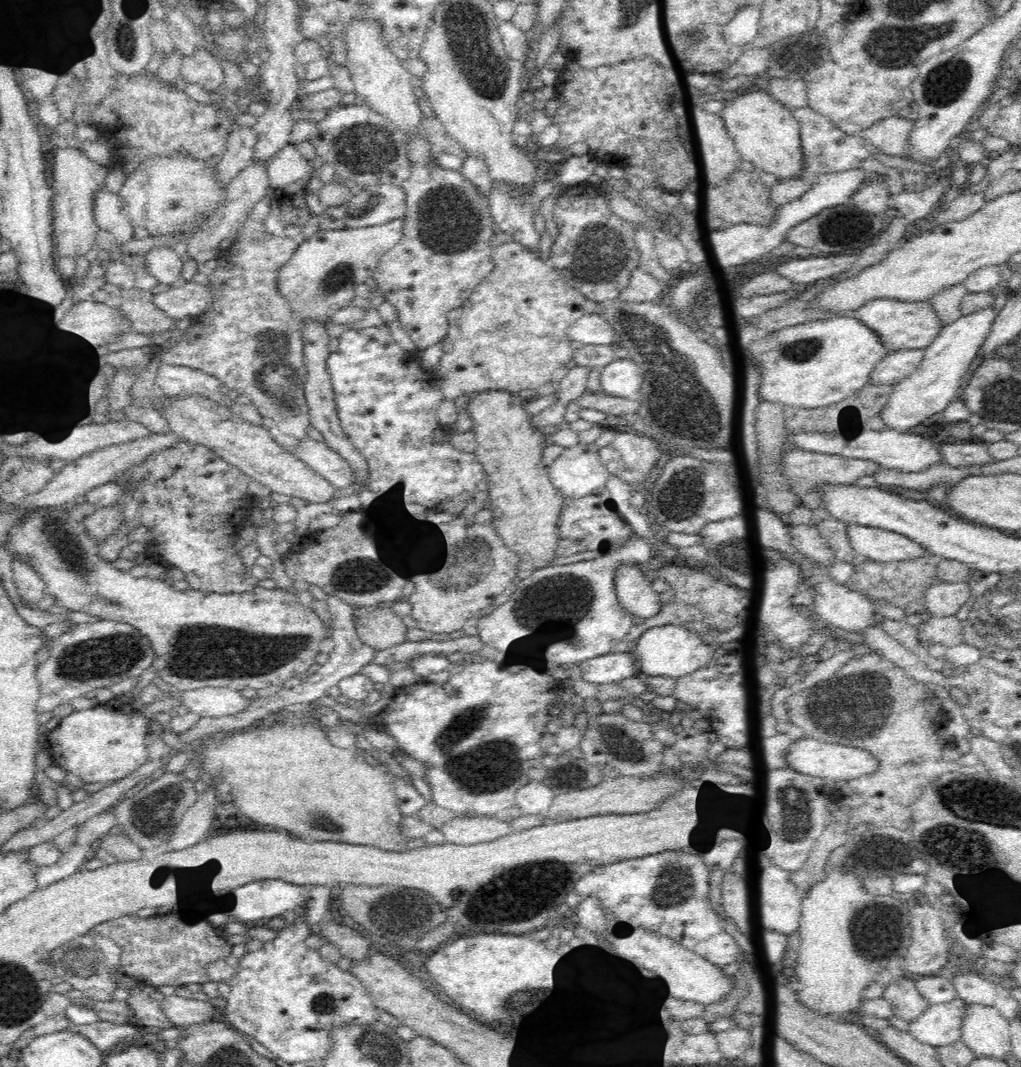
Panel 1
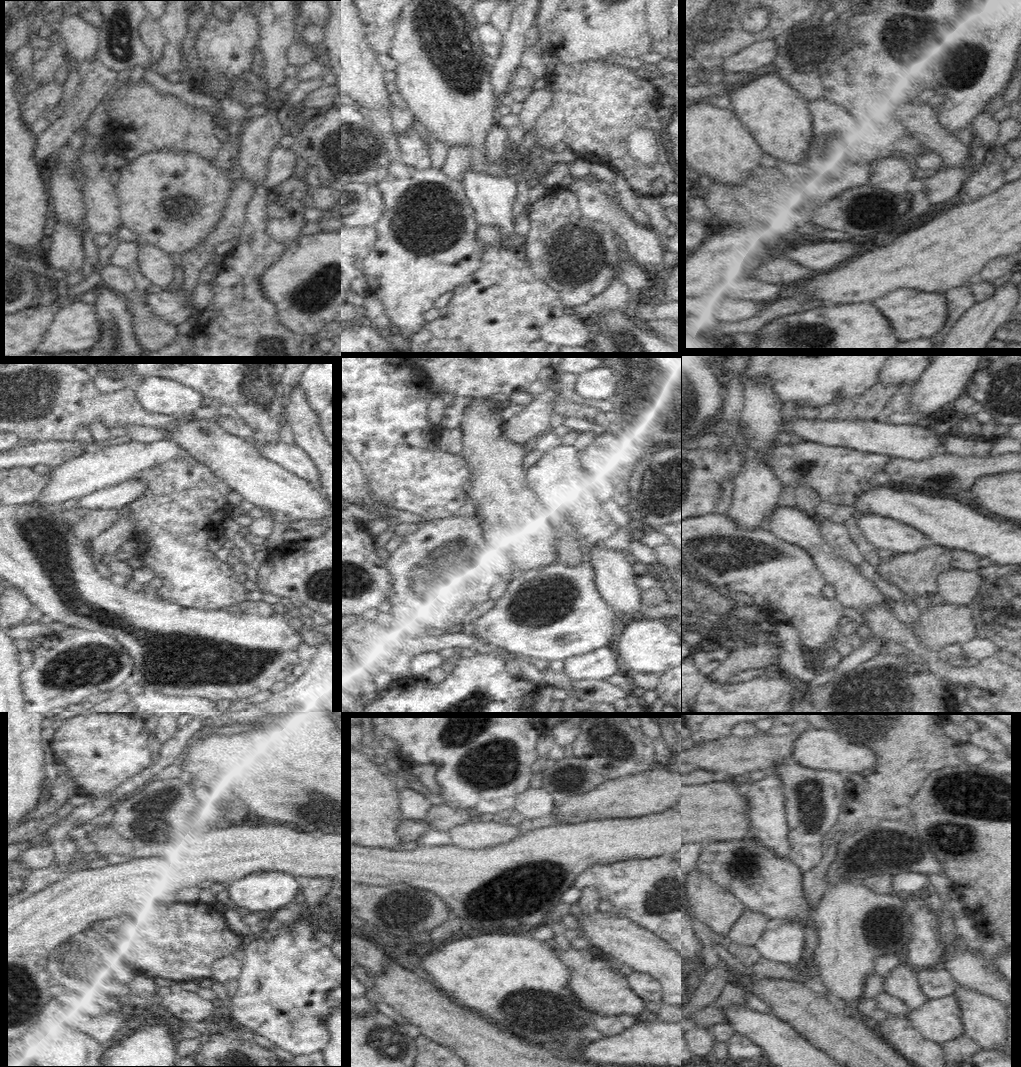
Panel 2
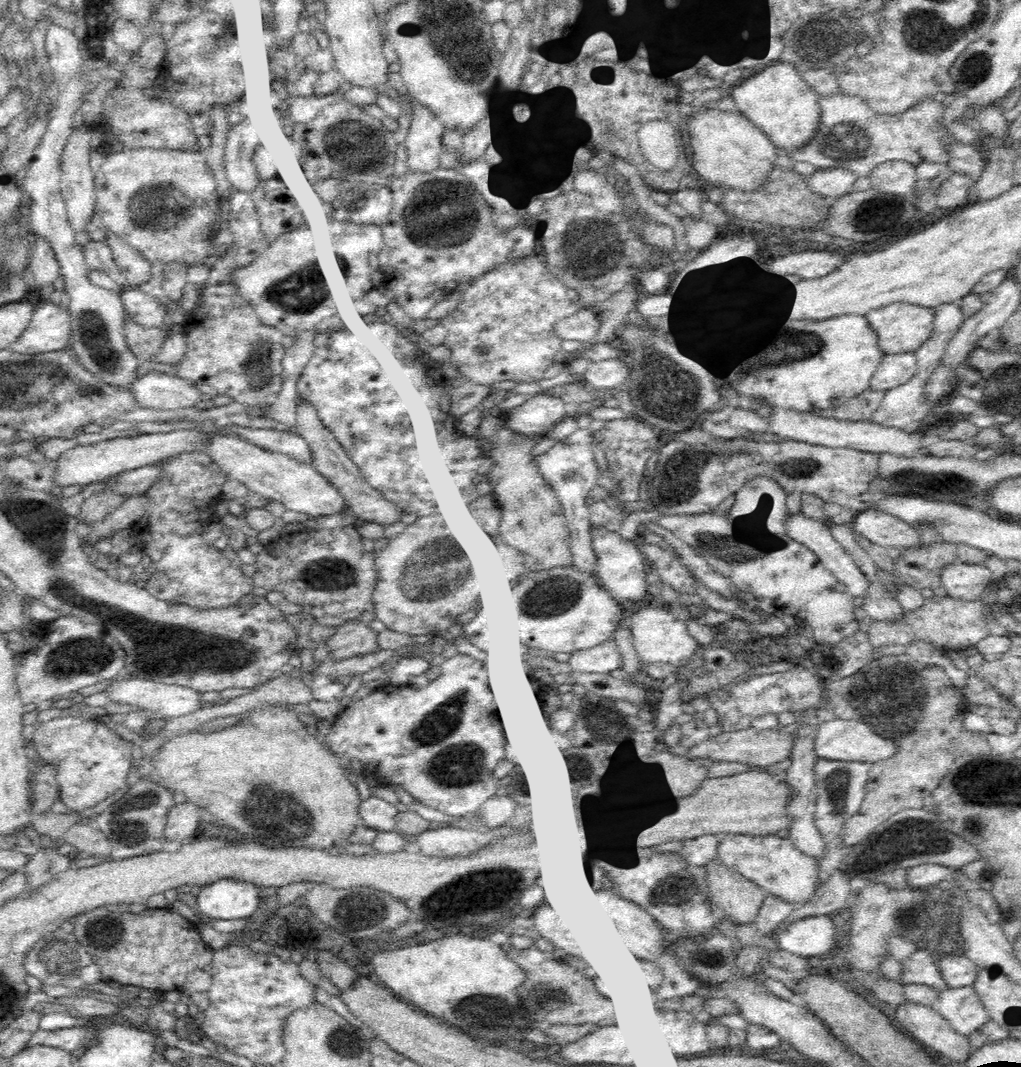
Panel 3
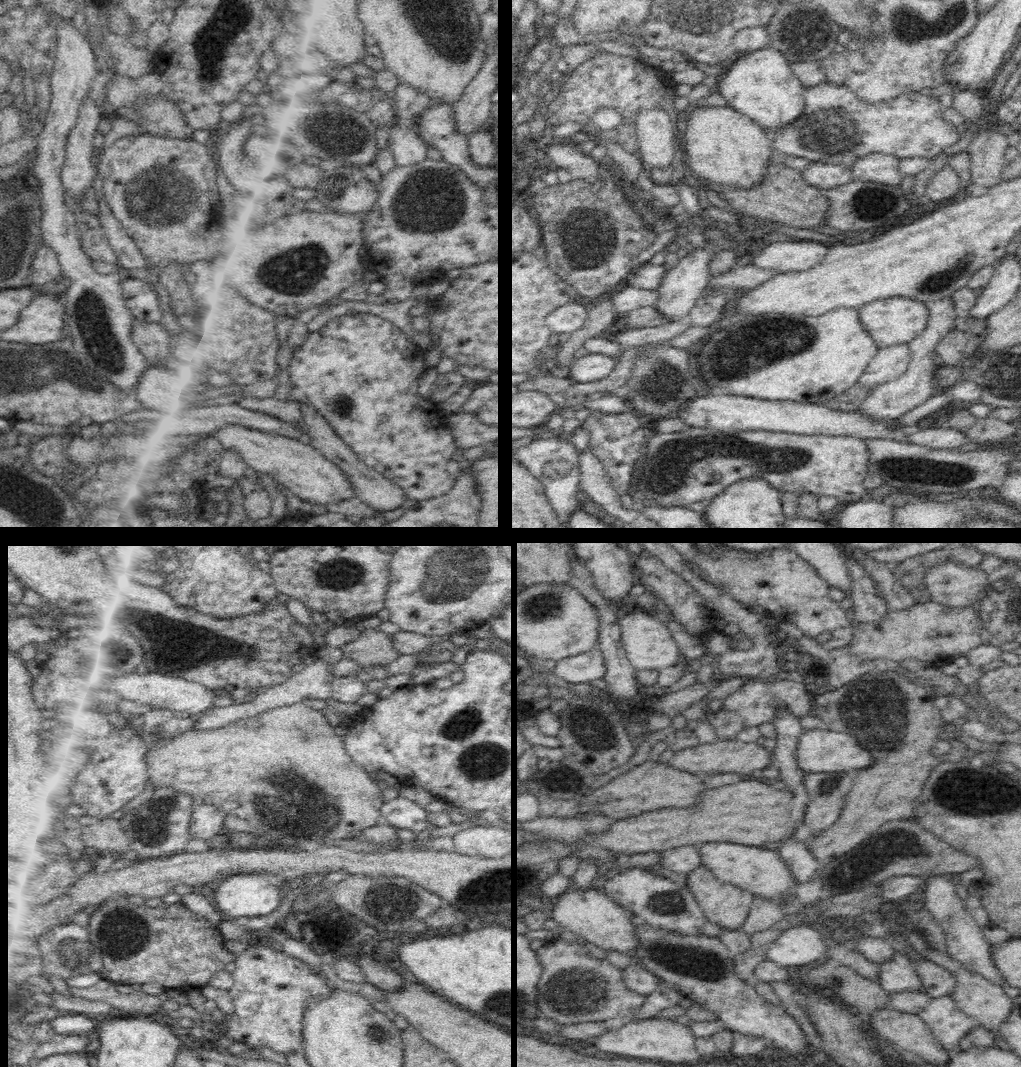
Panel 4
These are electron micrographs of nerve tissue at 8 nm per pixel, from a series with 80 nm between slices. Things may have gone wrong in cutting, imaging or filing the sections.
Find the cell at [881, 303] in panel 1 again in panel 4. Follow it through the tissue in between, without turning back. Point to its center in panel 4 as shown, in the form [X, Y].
[895, 321]

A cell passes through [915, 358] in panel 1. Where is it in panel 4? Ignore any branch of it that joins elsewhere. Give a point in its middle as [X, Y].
[889, 364]

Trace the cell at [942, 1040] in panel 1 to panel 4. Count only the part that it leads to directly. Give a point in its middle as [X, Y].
[948, 1024]

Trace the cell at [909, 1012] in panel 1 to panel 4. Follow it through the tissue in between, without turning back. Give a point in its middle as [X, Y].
[900, 975]

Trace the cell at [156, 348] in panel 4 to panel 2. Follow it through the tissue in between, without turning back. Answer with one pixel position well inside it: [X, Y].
[153, 334]

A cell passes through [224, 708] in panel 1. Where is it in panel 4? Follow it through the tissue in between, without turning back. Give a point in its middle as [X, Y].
[161, 692]

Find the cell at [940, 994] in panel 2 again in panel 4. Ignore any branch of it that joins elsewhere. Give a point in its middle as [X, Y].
[938, 982]

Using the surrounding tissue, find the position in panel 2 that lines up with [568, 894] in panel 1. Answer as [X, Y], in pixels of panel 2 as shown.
[569, 897]

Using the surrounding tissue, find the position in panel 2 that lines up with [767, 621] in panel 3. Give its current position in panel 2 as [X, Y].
[753, 624]

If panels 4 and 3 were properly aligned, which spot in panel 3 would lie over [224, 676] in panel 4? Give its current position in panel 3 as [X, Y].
[201, 675]

